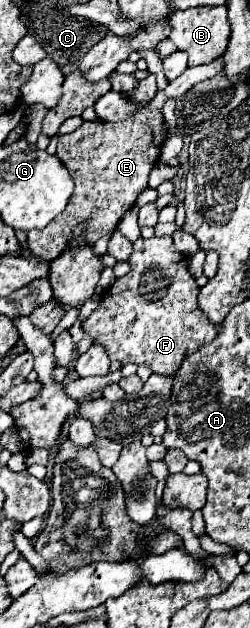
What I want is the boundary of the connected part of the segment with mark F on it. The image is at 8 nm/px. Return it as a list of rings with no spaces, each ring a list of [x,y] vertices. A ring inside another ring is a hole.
[[[169,235],[151,239],[139,237],[133,243],[133,253],[129,257],[131,271],[115,281],[115,285],[101,299],[99,307],[83,321],[85,335],[91,337],[93,343],[103,345],[111,361],[119,361],[121,365],[147,365],[157,375],[173,375],[185,357],[193,355],[215,339],[217,327],[211,327],[211,323],[207,323],[207,315],[203,315],[203,311],[197,307],[199,287],[187,269],[187,261],[185,257],[175,255],[181,253],[175,249]]]

